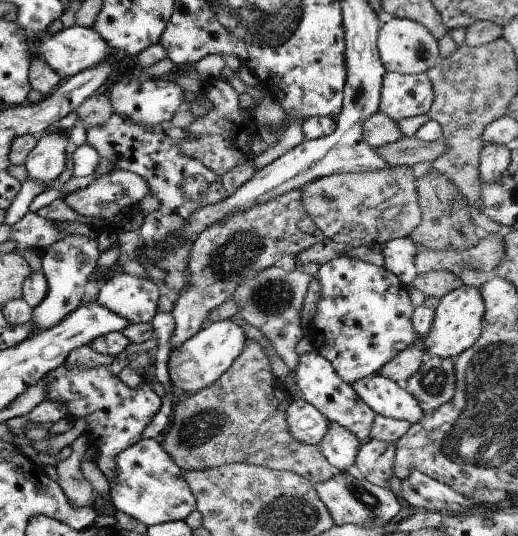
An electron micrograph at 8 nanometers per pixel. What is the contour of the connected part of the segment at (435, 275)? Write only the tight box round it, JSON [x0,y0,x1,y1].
[410,271,462,299]

